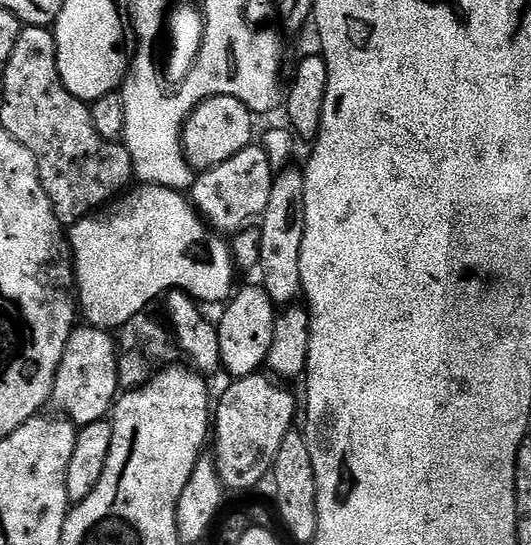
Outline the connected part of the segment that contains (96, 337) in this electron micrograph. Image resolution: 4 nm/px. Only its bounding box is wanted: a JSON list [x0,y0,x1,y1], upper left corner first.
[51,328,119,427]

